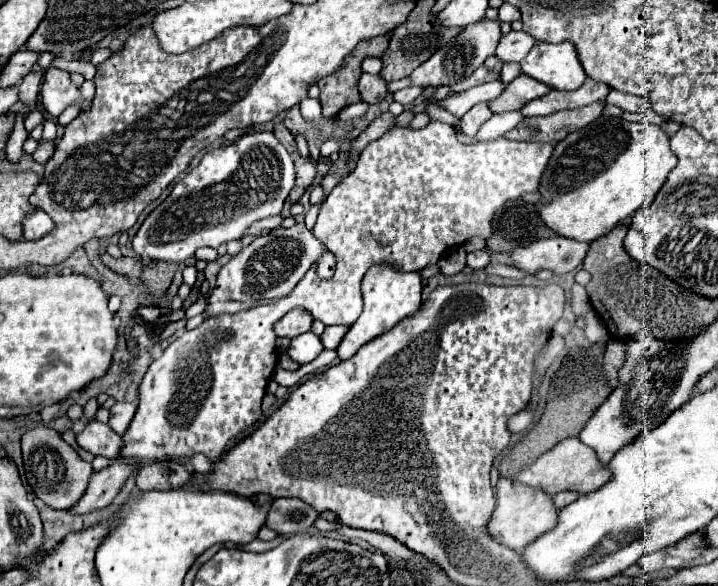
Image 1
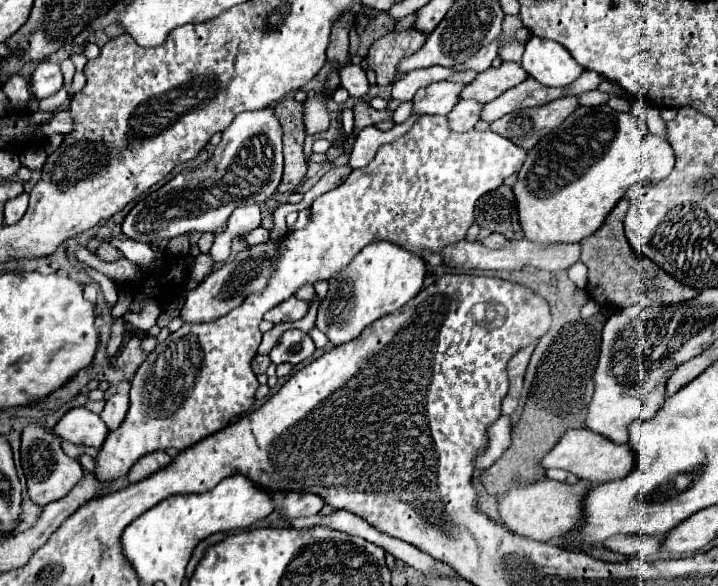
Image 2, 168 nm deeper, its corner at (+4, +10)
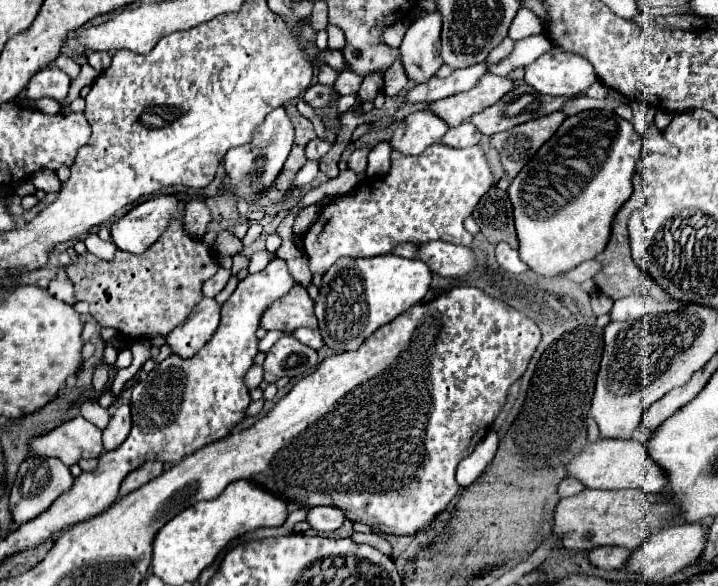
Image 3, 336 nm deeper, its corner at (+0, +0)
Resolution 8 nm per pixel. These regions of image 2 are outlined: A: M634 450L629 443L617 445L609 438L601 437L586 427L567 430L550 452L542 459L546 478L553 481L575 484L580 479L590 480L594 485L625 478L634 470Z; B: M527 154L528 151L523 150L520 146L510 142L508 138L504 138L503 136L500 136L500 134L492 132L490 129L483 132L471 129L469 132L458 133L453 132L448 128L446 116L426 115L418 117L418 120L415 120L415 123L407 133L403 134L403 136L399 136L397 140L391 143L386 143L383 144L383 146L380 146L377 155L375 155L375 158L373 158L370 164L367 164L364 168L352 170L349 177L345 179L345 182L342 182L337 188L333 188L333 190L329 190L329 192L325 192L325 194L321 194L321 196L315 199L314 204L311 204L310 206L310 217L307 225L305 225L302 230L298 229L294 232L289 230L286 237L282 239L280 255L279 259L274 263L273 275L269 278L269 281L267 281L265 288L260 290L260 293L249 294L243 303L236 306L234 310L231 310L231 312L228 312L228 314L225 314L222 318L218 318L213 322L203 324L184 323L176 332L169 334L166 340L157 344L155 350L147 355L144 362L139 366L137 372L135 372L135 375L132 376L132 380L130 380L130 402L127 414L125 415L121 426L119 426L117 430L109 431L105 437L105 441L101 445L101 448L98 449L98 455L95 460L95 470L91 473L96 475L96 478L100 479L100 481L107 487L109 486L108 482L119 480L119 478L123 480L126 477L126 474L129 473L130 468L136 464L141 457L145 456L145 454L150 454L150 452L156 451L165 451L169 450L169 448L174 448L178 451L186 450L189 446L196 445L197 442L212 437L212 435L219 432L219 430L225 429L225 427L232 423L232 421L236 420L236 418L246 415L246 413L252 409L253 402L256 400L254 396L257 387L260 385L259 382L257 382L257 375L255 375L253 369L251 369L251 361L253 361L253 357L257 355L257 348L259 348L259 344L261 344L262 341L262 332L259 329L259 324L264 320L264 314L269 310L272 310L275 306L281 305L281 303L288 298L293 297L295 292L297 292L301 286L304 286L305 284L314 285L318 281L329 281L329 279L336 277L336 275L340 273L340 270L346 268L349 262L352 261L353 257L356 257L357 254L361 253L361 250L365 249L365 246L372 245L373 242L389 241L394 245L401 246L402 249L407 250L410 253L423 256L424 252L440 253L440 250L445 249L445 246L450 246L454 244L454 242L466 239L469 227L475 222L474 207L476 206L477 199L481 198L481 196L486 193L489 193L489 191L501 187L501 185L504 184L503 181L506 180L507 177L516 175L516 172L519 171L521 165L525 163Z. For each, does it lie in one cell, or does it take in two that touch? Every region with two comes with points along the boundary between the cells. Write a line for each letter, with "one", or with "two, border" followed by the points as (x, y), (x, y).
A: two, border (546, 469), (565, 469), (579, 479)
B: one

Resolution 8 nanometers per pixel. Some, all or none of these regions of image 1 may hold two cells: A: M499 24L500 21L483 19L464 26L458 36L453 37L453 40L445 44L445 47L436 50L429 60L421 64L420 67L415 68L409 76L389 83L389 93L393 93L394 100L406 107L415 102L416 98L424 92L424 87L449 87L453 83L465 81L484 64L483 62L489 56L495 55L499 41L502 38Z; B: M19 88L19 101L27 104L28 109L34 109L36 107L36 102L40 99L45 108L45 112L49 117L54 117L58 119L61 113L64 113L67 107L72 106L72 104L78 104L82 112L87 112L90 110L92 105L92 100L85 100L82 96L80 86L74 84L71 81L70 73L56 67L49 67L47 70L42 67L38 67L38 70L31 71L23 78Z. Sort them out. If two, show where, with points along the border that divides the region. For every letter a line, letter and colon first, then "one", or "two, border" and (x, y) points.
A: two, border (422, 88), (420, 86), (406, 86), (397, 89), (393, 93)
B: two, border (46, 70), (43, 73), (39, 98)

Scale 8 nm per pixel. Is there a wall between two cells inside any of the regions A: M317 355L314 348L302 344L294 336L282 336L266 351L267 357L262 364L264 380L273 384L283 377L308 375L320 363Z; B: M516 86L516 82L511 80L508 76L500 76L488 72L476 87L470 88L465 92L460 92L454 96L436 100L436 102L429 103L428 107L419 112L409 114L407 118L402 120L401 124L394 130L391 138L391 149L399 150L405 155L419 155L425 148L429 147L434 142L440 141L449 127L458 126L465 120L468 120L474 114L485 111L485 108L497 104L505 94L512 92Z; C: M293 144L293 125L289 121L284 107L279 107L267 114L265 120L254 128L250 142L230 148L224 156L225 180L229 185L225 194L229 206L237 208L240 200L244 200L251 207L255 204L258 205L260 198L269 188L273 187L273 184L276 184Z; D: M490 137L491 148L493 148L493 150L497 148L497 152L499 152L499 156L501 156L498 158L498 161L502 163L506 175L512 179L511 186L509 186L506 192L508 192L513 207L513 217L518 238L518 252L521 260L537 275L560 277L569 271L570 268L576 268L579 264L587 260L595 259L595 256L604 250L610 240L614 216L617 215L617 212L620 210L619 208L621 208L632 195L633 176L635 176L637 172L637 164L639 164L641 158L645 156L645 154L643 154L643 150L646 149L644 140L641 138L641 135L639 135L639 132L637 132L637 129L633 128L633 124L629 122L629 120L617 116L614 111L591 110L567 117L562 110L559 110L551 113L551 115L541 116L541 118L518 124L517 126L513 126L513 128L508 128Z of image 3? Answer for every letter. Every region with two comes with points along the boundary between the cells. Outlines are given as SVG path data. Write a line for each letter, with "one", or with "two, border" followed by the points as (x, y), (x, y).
A: one
B: two, border (427, 107), (434, 111), (449, 126)
C: one
D: two, border (568, 117), (558, 126), (552, 136), (513, 179)

